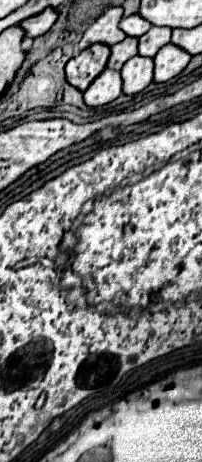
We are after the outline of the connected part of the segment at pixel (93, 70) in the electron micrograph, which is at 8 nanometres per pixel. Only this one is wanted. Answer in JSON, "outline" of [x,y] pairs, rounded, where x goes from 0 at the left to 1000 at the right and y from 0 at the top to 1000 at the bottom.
{"outline":[[[465,95],[406,108],[386,121],[337,130],[327,173],[416,199],[455,182],[455,173],[525,147],[535,121],[545,121],[535,95]]]}

